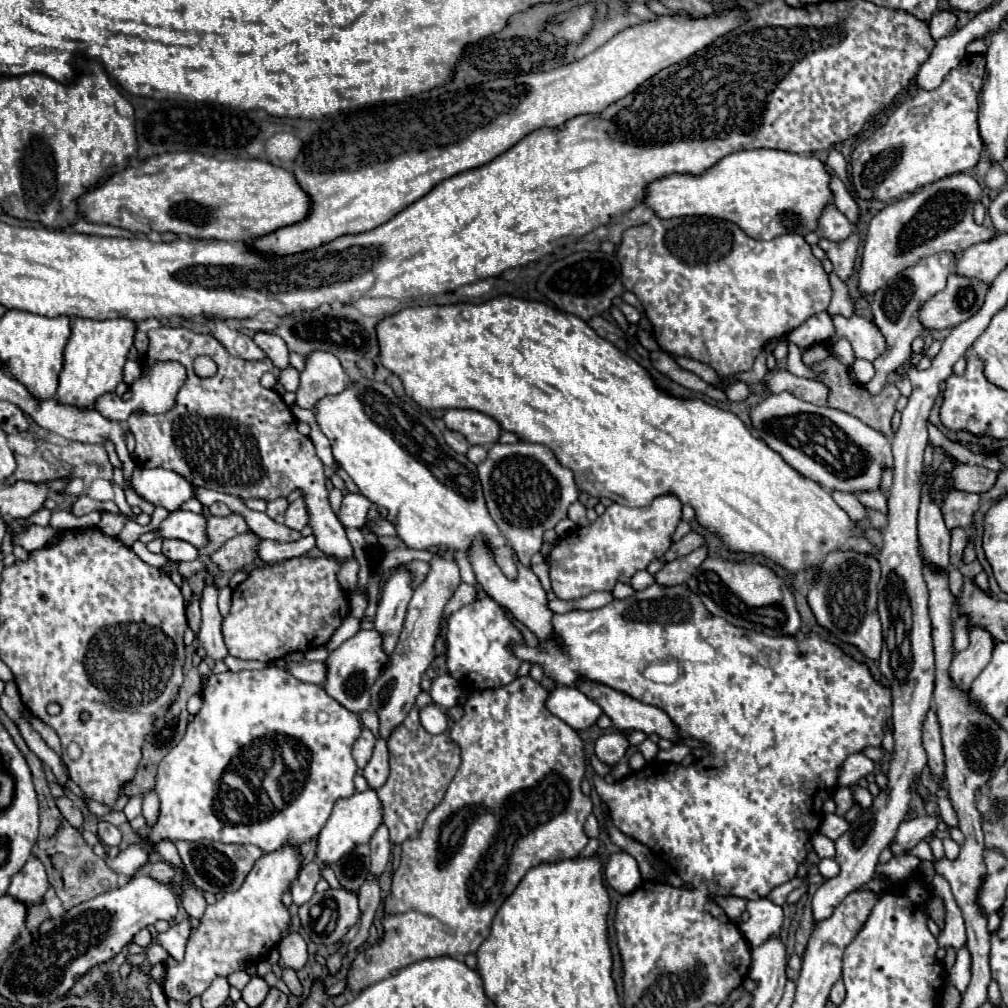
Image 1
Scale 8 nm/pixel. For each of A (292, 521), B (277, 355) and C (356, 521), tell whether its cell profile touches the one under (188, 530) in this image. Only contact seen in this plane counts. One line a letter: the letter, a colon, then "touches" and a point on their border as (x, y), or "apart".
A: apart
B: apart
C: apart

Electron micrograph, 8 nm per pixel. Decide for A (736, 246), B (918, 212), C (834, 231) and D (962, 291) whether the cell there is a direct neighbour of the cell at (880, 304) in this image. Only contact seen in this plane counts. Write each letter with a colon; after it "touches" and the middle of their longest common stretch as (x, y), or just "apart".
A: apart
B: touches (912, 265)
C: apart
D: touches (930, 299)

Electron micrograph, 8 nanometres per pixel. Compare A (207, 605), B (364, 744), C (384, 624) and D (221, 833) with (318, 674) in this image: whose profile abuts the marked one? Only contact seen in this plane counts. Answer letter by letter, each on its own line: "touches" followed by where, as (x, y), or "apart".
A: apart
B: apart
C: apart
D: touches (299, 679)

